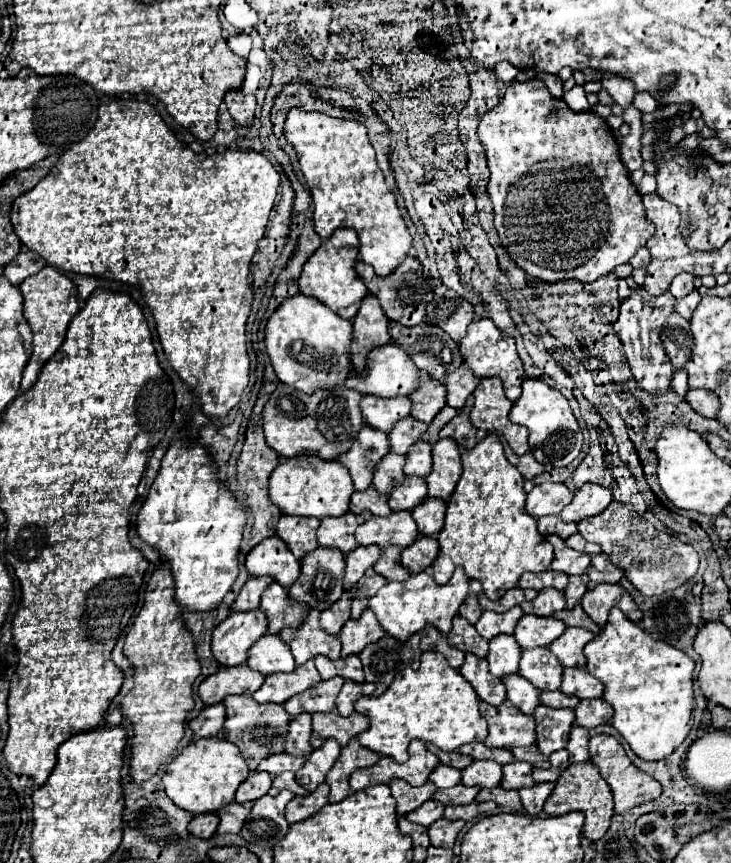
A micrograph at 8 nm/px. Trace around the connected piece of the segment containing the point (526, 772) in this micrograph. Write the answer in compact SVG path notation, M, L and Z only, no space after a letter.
M512 762L512 764L506 764L502 768L504 776L502 776L502 788L506 790L520 790L520 788L526 788L526 786L534 786L534 780L532 780L532 768L530 764L526 762Z

